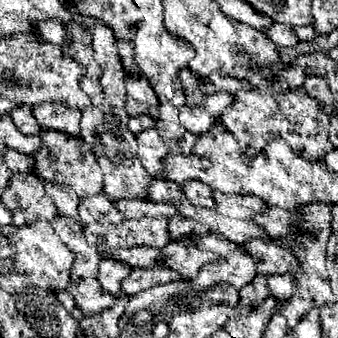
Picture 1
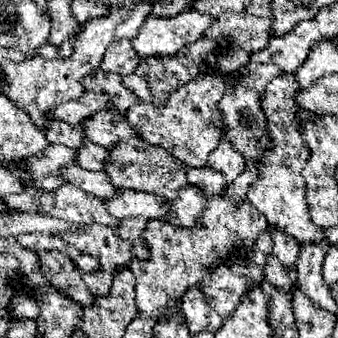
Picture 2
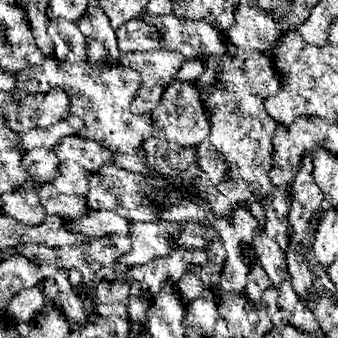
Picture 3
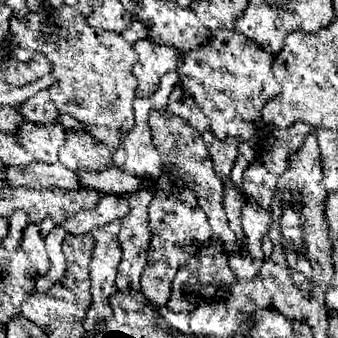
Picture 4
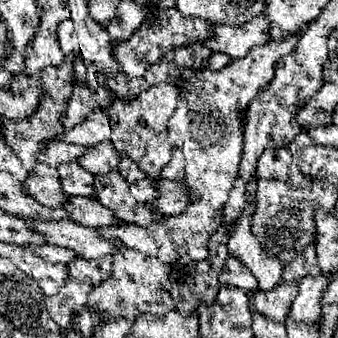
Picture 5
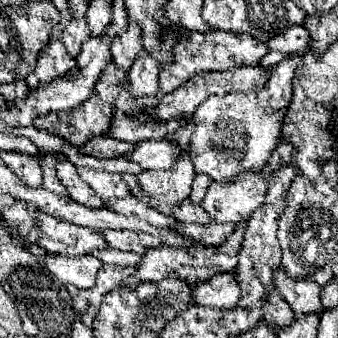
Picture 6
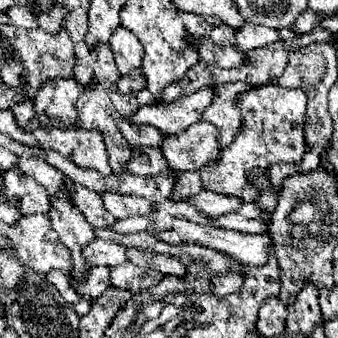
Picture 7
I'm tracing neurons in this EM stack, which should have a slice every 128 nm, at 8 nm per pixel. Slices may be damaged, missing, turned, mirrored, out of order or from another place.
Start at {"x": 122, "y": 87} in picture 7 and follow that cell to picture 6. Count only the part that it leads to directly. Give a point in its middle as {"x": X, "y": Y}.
{"x": 144, "y": 72}

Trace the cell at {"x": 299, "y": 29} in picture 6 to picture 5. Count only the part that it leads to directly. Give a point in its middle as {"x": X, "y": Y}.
{"x": 235, "y": 42}

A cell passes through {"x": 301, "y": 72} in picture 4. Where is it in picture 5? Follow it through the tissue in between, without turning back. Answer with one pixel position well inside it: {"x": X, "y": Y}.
{"x": 317, "y": 112}

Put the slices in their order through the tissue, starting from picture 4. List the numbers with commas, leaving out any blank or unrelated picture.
4, 3, 2, 5, 6, 7, 1

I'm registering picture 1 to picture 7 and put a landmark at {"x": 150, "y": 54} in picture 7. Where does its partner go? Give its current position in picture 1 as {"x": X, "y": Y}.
{"x": 160, "y": 83}

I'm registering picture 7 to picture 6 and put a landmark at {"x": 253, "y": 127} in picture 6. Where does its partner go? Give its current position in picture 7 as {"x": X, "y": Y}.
{"x": 248, "y": 112}

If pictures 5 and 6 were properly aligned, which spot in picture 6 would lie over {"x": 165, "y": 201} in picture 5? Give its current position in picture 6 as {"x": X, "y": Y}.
{"x": 196, "y": 218}

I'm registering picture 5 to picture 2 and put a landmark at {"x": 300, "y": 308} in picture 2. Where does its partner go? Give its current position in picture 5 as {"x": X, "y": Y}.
{"x": 244, "y": 317}

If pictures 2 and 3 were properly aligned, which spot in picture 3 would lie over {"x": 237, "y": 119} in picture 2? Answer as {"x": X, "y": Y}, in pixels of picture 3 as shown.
{"x": 213, "y": 126}

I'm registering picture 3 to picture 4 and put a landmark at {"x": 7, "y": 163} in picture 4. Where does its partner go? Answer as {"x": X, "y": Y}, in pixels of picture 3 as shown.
{"x": 29, "y": 207}

